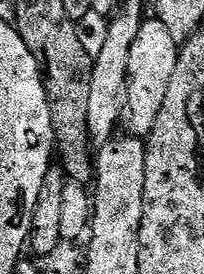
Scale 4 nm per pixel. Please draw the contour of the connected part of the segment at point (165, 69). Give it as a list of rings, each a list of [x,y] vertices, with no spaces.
[[[144,19],[141,30],[137,30],[133,50],[129,50],[127,71],[125,125],[127,124],[126,131],[130,135],[146,138],[153,130],[153,122],[157,122],[157,114],[161,114],[161,102],[165,102],[165,93],[169,90],[173,70],[177,70],[180,47],[180,41],[175,40],[173,34],[169,34],[165,22],[160,20]]]

